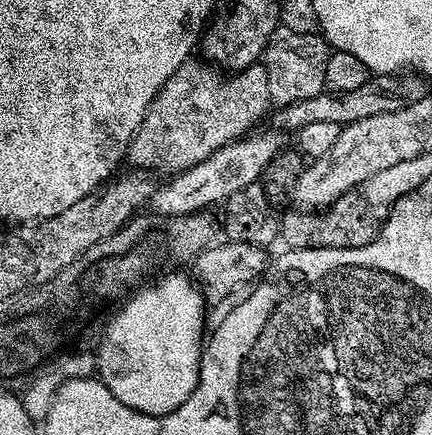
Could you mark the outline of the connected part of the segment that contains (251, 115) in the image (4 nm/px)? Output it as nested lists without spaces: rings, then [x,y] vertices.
[[[190,59],[181,65],[179,71],[175,71],[175,75],[171,75],[171,79],[167,79],[167,83],[157,92],[139,131],[133,136],[127,154],[128,164],[133,164],[130,166],[134,170],[152,171],[154,174],[180,173],[182,169],[190,169],[195,163],[207,159],[216,149],[222,149],[256,130],[260,126],[257,124],[264,119],[265,112],[267,117],[273,105],[264,64],[258,63],[234,72],[226,76],[229,77],[226,81],[221,81],[221,77],[222,70],[201,59]]]

